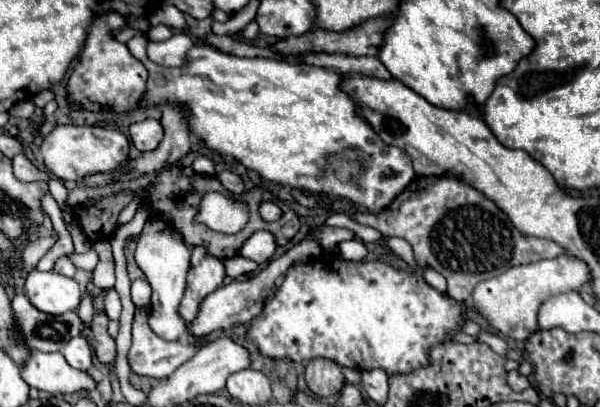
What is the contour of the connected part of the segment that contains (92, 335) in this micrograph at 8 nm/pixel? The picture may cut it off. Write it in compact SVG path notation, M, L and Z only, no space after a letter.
M96 314L94 316L94 324L92 330L84 330L86 336L92 340L92 346L96 350L96 356L102 364L112 364L114 356L116 356L116 346L114 346L114 338L110 338L110 334L106 332L108 326L108 318L106 314Z

